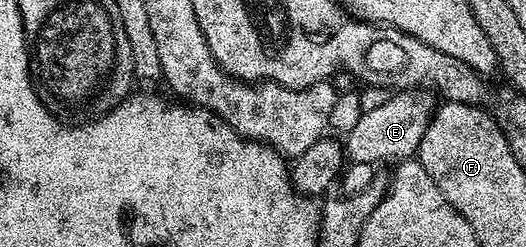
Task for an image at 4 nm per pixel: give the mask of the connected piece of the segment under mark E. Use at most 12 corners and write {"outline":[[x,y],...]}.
{"outline":[[405,88],[366,109],[348,161],[409,160],[433,118],[434,95]]}

